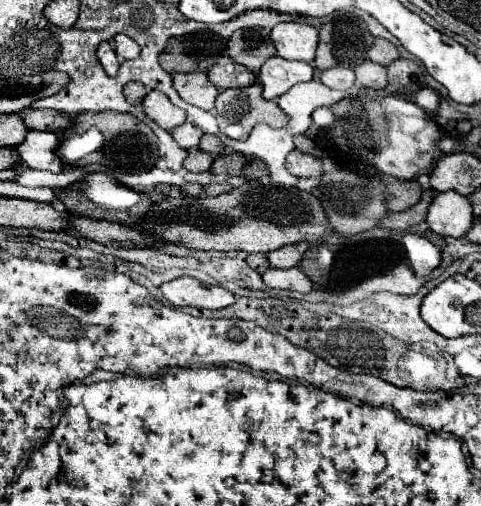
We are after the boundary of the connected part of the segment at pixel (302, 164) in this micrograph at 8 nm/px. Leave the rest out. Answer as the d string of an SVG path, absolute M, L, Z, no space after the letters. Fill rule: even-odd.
M293 150L289 152L287 156L287 170L293 174L293 176L303 176L303 178L317 178L323 174L323 162L315 156L309 156L309 154L303 154L299 150Z

